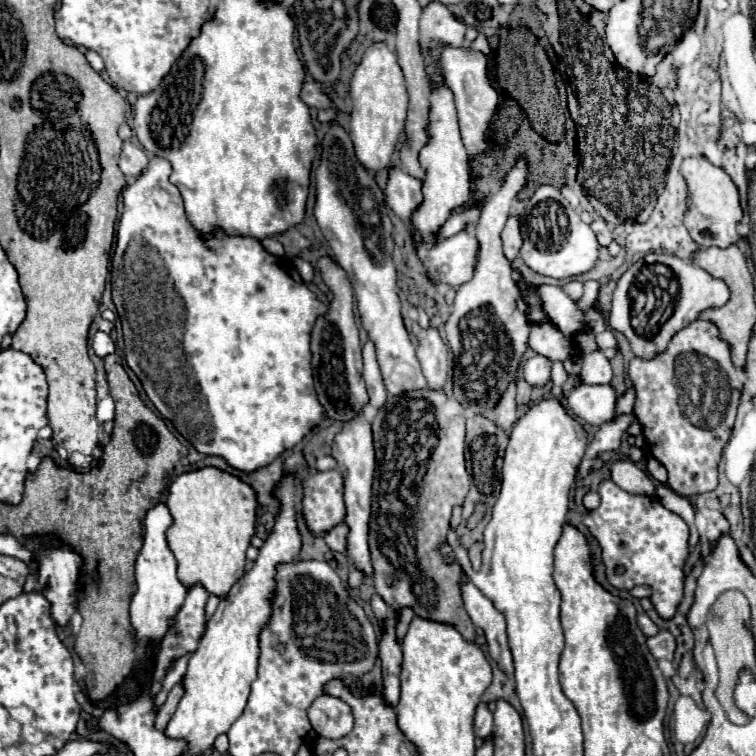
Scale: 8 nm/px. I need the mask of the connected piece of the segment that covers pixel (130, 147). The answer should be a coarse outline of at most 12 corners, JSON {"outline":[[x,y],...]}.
{"outline":[[124,142],[120,170],[126,176],[140,176],[148,166],[144,150]]}

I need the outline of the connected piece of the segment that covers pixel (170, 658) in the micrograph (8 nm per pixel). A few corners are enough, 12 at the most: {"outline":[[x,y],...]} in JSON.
{"outline":[[192,586],[162,642],[152,694],[168,666],[194,652],[204,634],[208,592]]}

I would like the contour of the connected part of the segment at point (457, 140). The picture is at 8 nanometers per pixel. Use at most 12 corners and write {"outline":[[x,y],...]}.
{"outline":[[448,86],[432,94],[430,142],[420,152],[424,202],[416,248],[468,202],[468,152]]}

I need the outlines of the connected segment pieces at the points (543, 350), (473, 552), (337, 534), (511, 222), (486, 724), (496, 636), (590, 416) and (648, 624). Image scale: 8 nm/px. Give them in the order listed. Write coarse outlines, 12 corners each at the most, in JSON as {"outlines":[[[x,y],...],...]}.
{"outlines":[[[552,324],[532,326],[532,352],[556,362],[572,342]],[[478,542],[468,550],[472,568],[478,572],[482,564],[484,544]],[[340,522],[324,532],[330,550],[344,552],[348,526]],[[508,218],[502,230],[504,256],[512,262],[522,244],[520,220]],[[486,704],[476,708],[474,734],[482,740],[492,736],[492,712]],[[460,582],[468,616],[490,656],[512,674],[504,616],[470,582]],[[580,384],[568,396],[568,410],[592,426],[614,418],[616,392]],[[646,612],[636,616],[638,628],[646,636],[654,636],[658,626],[648,618]]]}

